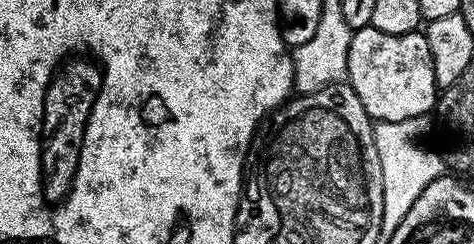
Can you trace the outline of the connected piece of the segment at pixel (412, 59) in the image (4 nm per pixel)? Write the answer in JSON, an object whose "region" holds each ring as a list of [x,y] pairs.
{"region":[[[375,27],[355,30],[348,49],[348,85],[360,97],[371,120],[403,123],[409,119],[429,116],[440,98],[440,88],[434,79],[432,53],[421,30],[403,35],[380,33]]]}

